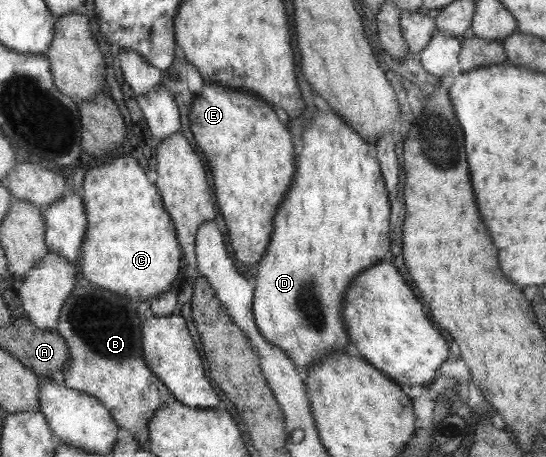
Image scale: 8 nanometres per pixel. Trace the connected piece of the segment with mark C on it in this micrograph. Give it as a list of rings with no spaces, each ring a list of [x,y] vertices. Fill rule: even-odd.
[[[123,155],[111,163],[98,165],[84,173],[80,195],[86,209],[87,234],[84,236],[79,267],[83,283],[124,294],[136,300],[150,300],[168,291],[168,282],[174,280],[180,266],[180,248],[174,236],[171,216],[160,202],[159,192],[144,176],[144,170],[134,158]]]

